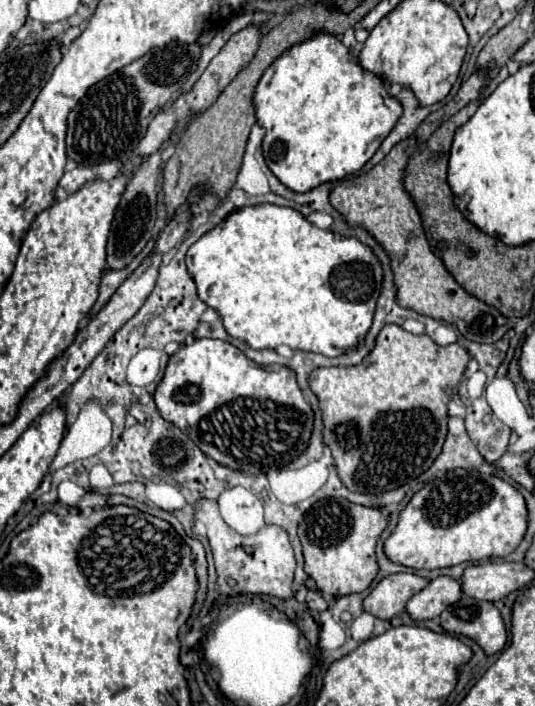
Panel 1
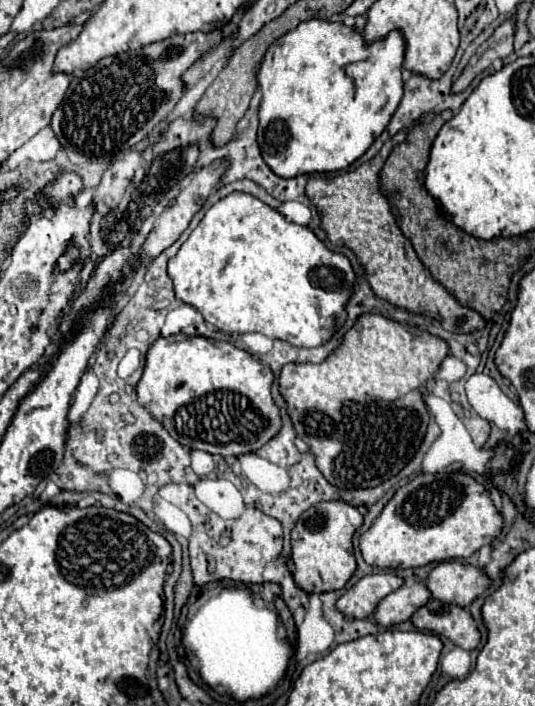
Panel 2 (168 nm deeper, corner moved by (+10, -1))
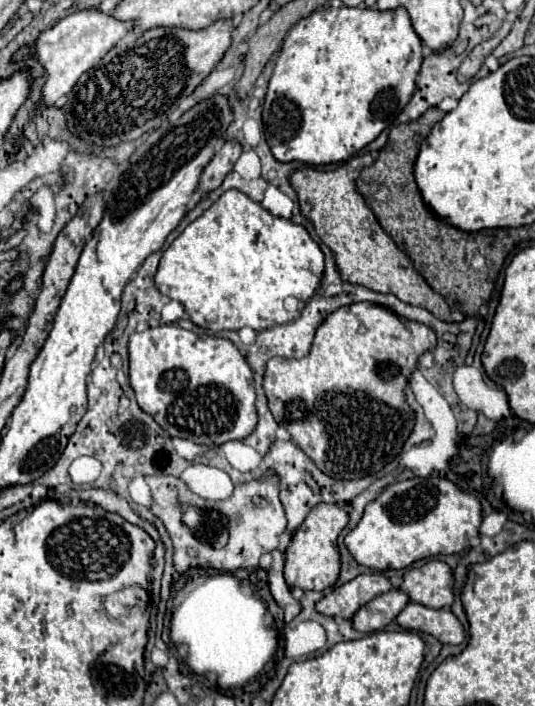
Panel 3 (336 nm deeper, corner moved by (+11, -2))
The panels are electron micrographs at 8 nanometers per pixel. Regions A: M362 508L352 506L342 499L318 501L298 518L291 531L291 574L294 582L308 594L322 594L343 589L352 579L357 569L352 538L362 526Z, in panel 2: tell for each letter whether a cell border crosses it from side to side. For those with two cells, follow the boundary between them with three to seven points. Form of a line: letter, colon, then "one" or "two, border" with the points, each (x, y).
A: one

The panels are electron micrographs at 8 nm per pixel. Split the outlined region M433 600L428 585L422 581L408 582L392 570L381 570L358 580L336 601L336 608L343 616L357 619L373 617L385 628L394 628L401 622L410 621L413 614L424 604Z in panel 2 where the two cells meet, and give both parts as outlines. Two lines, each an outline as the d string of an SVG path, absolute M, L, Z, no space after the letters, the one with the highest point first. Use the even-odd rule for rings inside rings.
M381 570L358 580L336 601L336 608L343 616L357 619L373 617L378 604L407 583L392 570Z
M412 580L405 586L388 594L376 608L373 618L385 628L394 628L401 622L410 621L413 614L424 604L433 600L428 585Z

